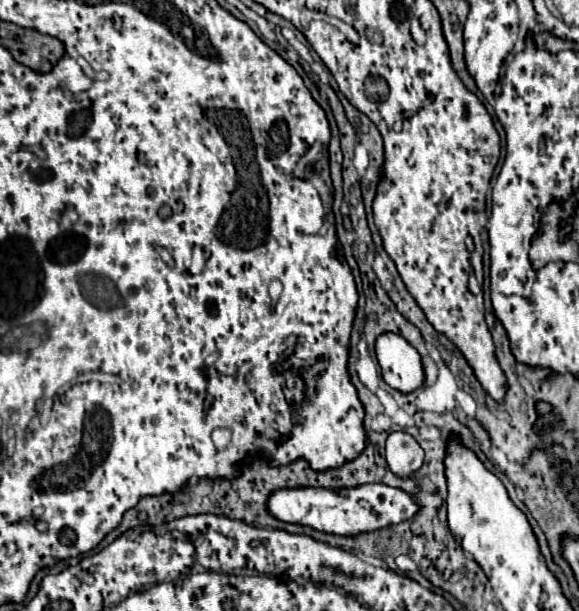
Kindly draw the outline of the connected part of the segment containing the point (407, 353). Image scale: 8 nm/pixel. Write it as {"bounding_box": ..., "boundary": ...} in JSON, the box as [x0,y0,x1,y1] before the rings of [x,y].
{"bounding_box":[375,333,425,395],"boundary":[[[385,333],[377,339],[375,351],[383,379],[389,387],[407,395],[425,383],[421,355],[403,337],[395,333]]]}

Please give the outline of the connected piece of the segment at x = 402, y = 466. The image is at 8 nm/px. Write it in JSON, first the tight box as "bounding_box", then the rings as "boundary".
{"bounding_box":[387,433,423,477],"boundary":[[[391,433],[387,437],[387,463],[397,477],[411,477],[423,465],[423,449],[409,433]]]}

